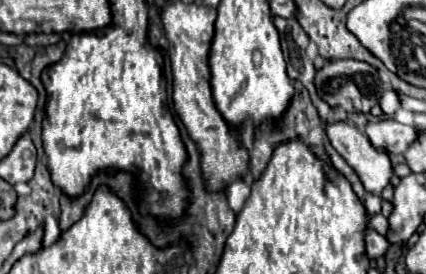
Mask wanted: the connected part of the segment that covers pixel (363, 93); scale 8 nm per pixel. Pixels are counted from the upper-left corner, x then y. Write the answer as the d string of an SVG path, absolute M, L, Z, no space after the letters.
M333 60L325 64L317 72L315 84L325 102L345 112L369 112L375 104L379 104L379 98L383 94L377 68L367 62L359 62L359 60Z

